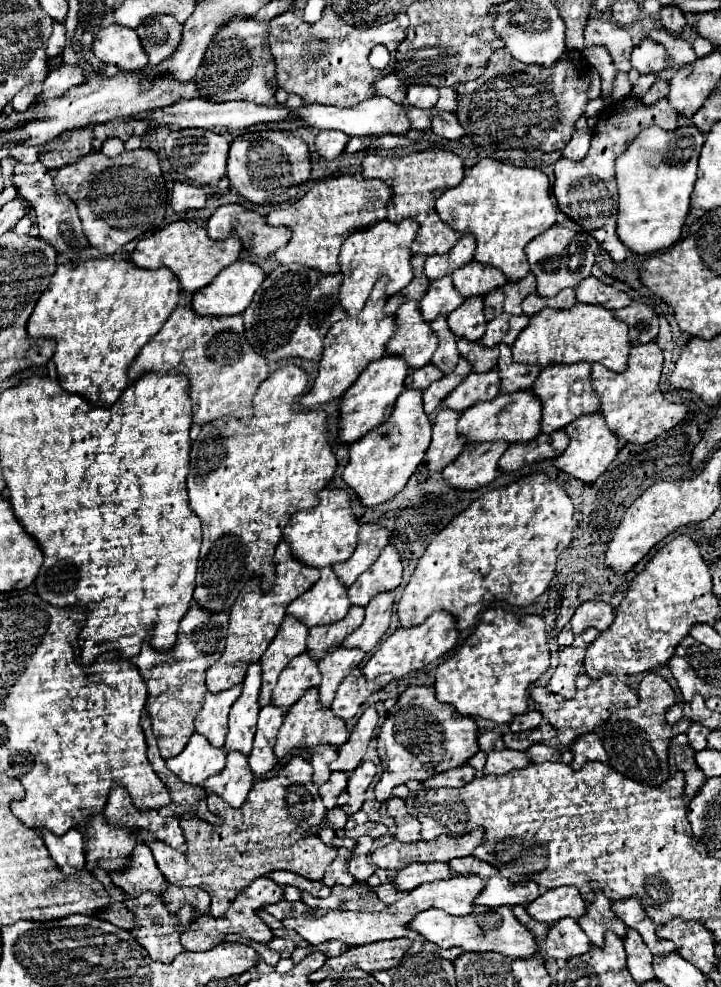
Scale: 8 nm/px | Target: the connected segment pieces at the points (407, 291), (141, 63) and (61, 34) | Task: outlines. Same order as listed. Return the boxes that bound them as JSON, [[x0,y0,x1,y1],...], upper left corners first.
[[401,257,429,301],[93,25,149,71],[47,23,67,57]]

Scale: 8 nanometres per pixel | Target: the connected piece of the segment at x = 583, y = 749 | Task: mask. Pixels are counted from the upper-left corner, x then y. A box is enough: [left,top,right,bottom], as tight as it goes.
[571,733,609,771]

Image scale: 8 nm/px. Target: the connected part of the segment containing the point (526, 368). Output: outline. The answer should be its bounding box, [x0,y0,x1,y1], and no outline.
[497,345,539,393]

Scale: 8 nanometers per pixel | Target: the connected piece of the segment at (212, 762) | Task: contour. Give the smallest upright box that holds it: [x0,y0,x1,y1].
[167,733,225,787]

